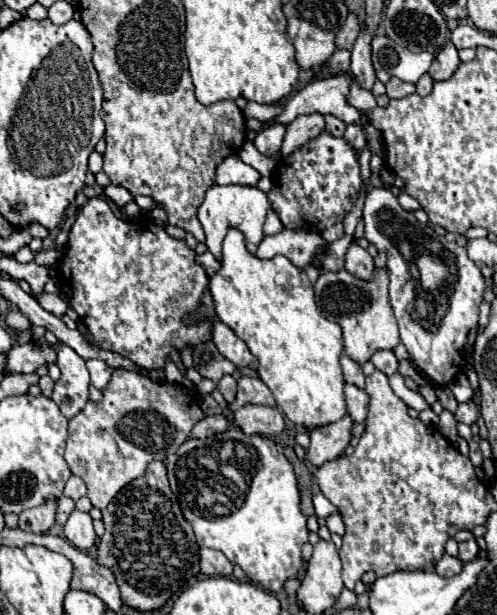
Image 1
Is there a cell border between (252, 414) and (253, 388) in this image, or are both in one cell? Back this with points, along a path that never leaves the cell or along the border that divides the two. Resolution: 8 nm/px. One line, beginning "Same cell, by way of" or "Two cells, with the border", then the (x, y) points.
Two cells, with the border (234, 412), (237, 409), (240, 409), (241, 407), (247, 405), (264, 405), (267, 407), (277, 406)

